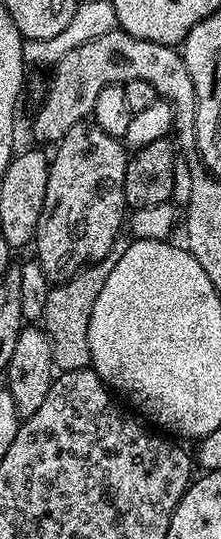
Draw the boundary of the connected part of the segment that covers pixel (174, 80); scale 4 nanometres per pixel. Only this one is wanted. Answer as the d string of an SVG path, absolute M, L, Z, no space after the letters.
M115 30L71 49L52 68L49 92L33 119L33 135L41 143L56 145L76 123L86 122L92 116L95 97L107 85L125 84L127 81L148 81L155 93L171 105L173 110L172 138L182 156L197 155L197 98L191 73L187 73L185 56L176 46L159 45L155 41L143 41L143 37L131 37L131 33Z

